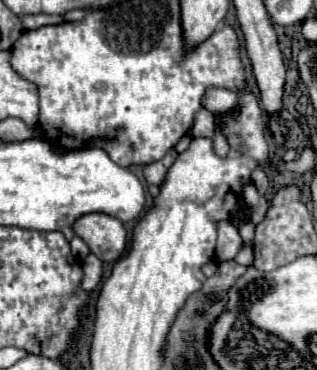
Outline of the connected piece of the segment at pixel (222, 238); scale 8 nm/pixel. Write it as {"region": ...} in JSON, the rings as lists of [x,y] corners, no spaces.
{"region":[[[217,221],[217,249],[215,249],[215,261],[231,261],[235,259],[239,247],[243,245],[237,227],[231,221]]]}

